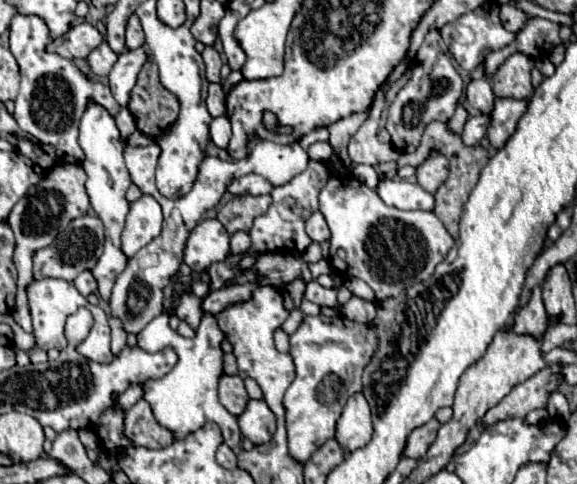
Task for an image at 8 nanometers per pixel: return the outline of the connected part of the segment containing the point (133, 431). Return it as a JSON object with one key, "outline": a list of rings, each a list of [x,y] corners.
{"outline":[[[138,400],[136,406],[126,412],[122,434],[132,446],[144,446],[150,450],[158,450],[174,442],[172,434],[154,420],[146,400]]]}

